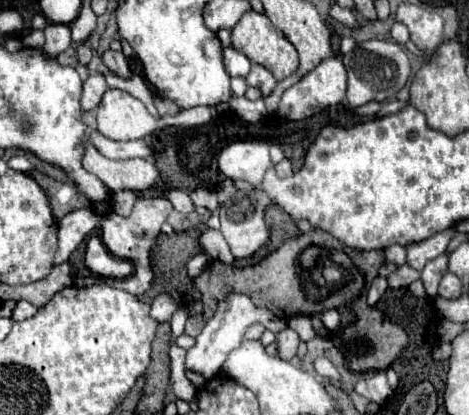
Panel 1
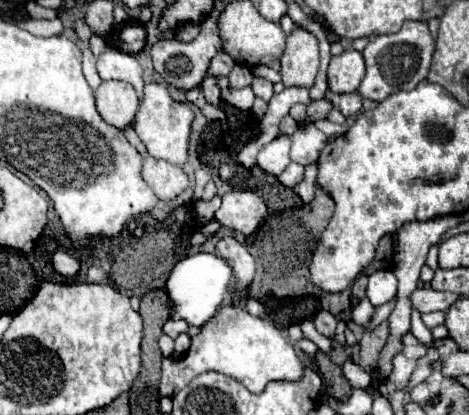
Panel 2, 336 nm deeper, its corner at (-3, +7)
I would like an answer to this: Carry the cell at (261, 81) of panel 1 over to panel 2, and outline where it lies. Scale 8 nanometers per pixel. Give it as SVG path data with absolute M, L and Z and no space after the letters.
M254 78L254 82L252 82L252 90L254 90L254 94L258 96L258 98L262 98L264 102L268 102L270 98L272 98L272 82L268 82L266 78Z

